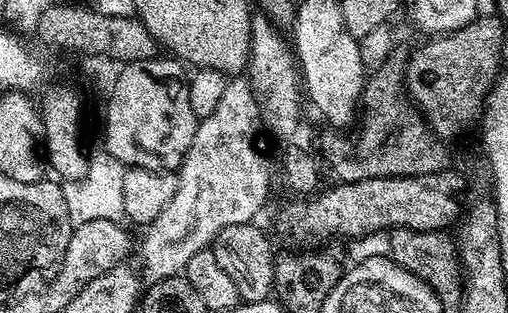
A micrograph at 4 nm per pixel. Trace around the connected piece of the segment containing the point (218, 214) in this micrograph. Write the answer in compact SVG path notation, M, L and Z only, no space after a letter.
M242 77L231 78L216 109L199 118L196 137L192 137L188 153L176 168L176 193L164 209L161 209L160 215L145 228L142 263L150 274L150 283L170 279L173 275L182 275L188 261L192 261L196 253L207 250L220 233L220 229L228 229L228 225L249 223L259 218L258 210L265 205L266 198L270 195L270 171L266 168L266 159L262 156L261 149L254 144L254 123L256 127L258 122L258 102L249 82Z

